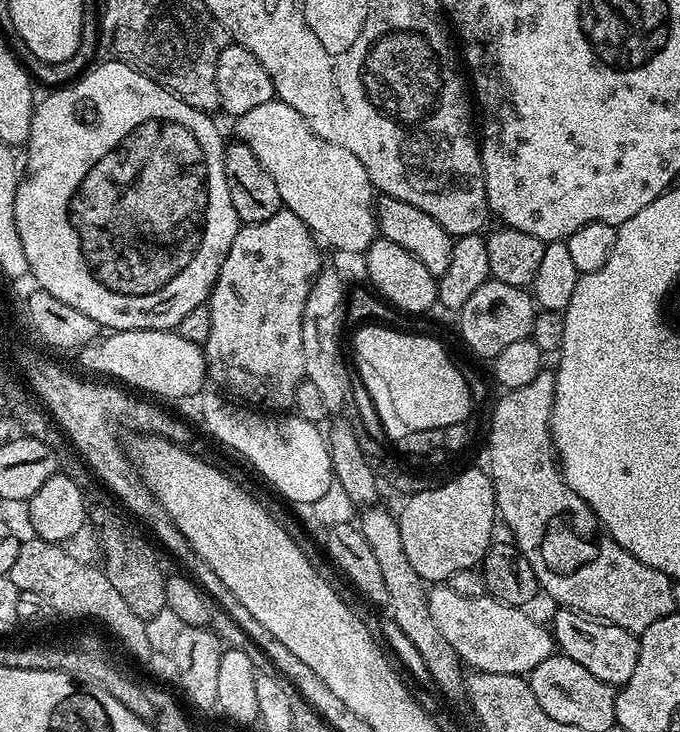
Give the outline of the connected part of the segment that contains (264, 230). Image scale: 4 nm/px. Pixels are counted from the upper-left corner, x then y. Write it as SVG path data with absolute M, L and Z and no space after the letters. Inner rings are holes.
M281 210L266 221L245 224L236 231L230 250L224 255L212 295L206 306L210 310L210 336L202 345L208 362L207 379L212 380L229 397L256 410L288 410L304 375L302 318L312 282L321 271L317 237L294 213Z

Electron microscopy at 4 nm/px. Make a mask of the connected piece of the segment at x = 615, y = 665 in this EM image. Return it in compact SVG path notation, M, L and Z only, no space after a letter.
M557 607L552 616L550 631L554 644L563 655L574 658L585 670L590 670L594 678L613 686L622 686L634 674L634 666L638 666L639 639L627 632L622 626L614 626L605 620L595 620L593 616L584 616L581 612L573 612L570 608Z

